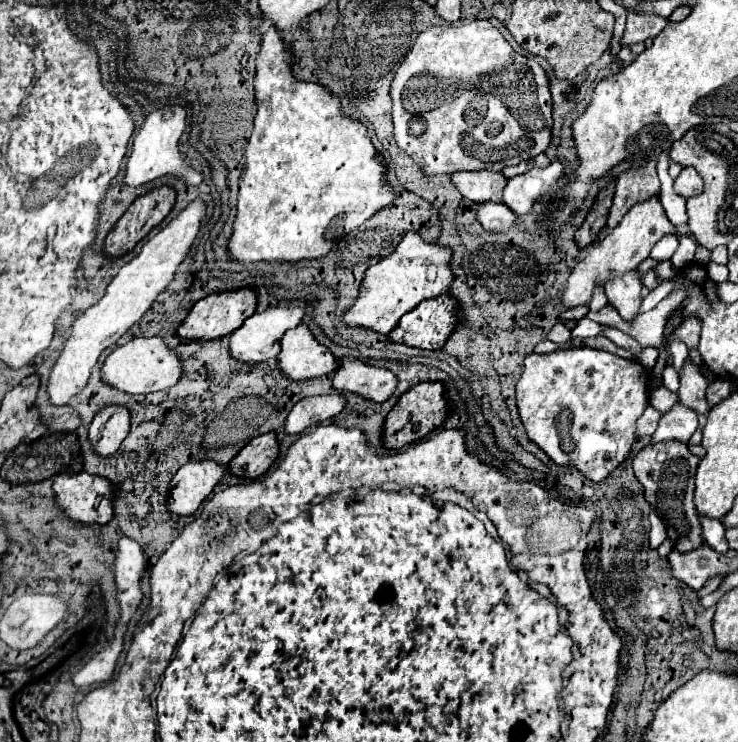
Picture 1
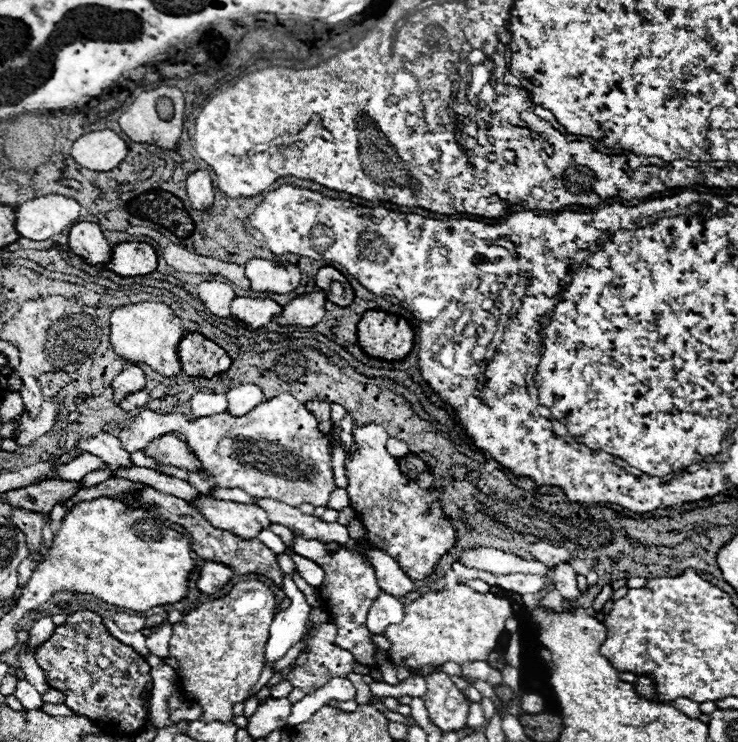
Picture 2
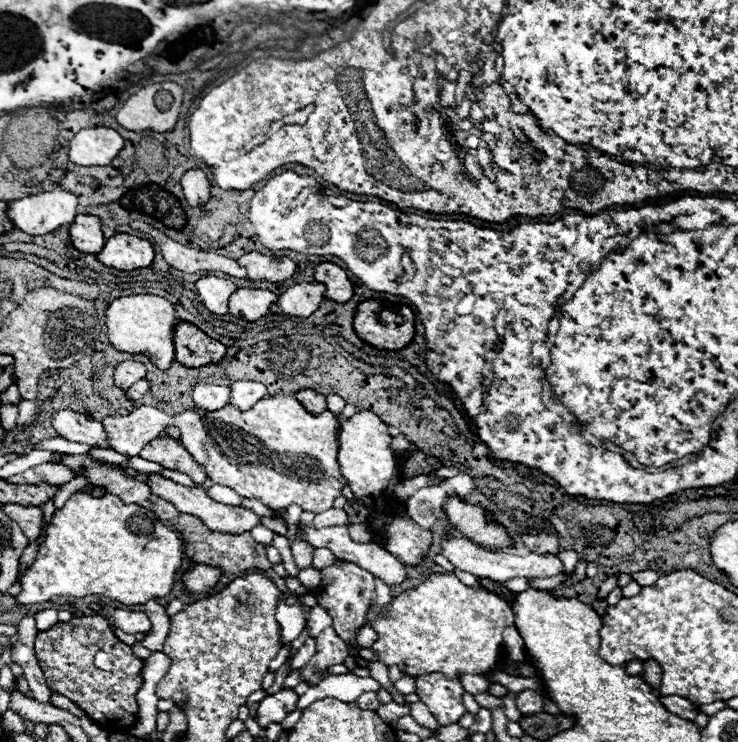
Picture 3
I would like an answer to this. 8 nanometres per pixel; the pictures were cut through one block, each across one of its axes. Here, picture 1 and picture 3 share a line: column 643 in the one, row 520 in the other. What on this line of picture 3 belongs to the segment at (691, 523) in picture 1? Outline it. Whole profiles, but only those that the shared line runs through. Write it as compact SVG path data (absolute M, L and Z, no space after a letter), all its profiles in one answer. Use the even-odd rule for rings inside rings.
M450 496L448 502L444 504L444 512L450 524L454 524L472 542L492 550L510 546L506 530L496 522L486 522L484 510L480 506L470 506L462 502L458 496Z

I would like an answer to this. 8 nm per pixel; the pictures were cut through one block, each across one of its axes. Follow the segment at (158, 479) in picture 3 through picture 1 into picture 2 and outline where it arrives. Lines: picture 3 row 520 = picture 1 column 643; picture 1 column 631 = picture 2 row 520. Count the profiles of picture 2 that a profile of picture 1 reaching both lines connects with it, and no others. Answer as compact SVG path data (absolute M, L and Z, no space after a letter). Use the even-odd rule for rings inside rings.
M210 496L200 498L198 502L190 502L196 506L216 528L224 528L236 532L240 538L256 538L264 528L270 528L268 514L252 504L238 504L238 502L222 502Z

